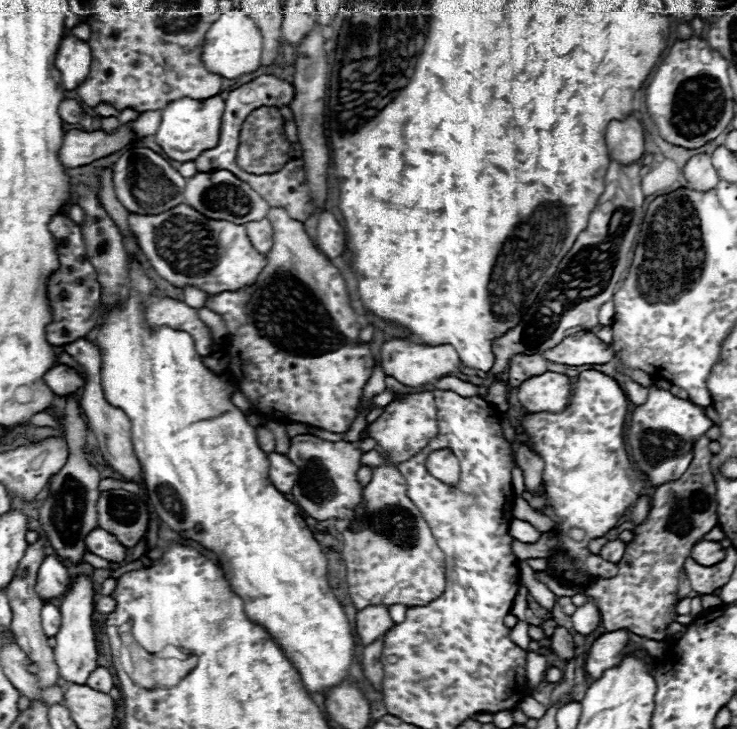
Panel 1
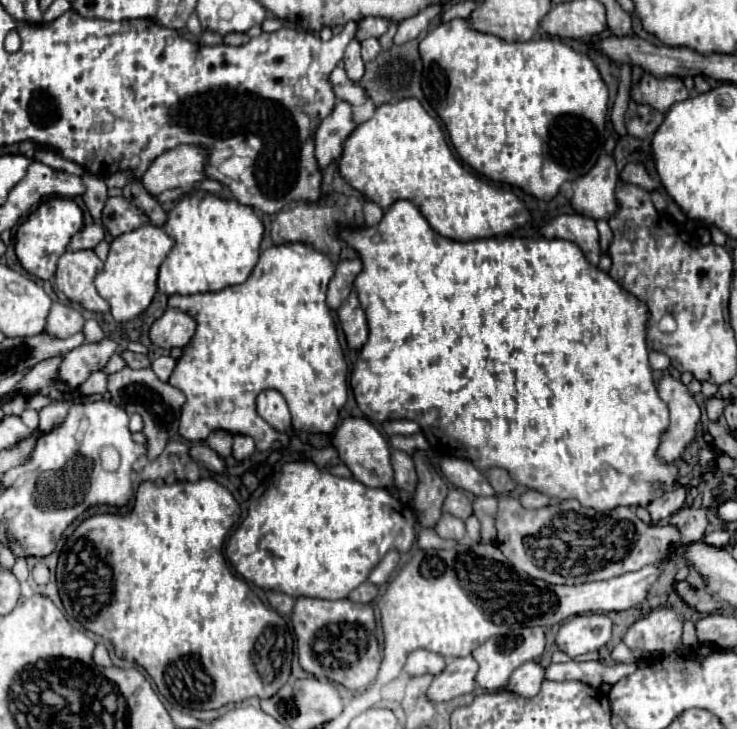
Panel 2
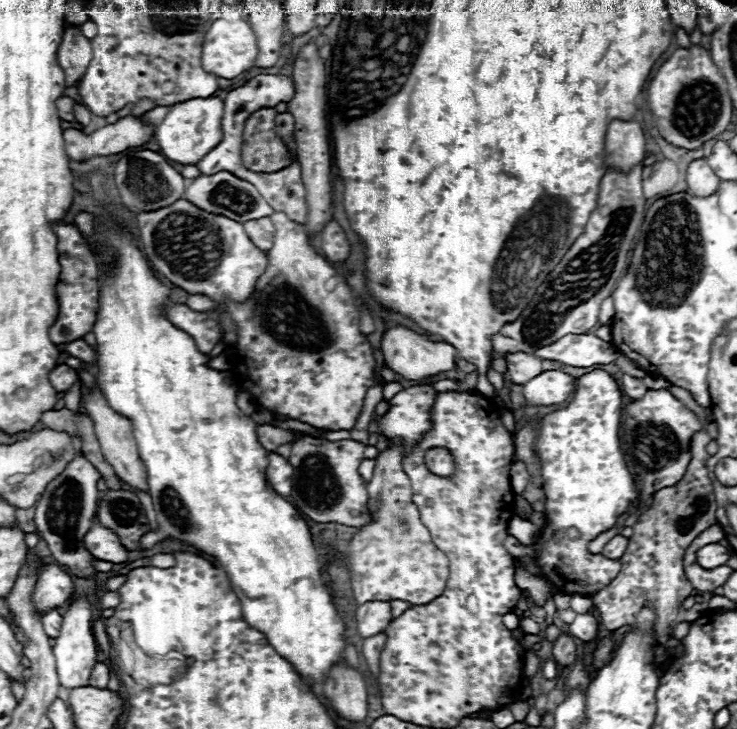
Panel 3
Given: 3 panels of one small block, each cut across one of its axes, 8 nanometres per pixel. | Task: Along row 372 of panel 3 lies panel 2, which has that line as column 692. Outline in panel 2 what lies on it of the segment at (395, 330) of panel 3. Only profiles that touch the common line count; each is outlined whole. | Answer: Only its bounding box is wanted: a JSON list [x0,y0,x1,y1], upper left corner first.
[656,374,700,464]

